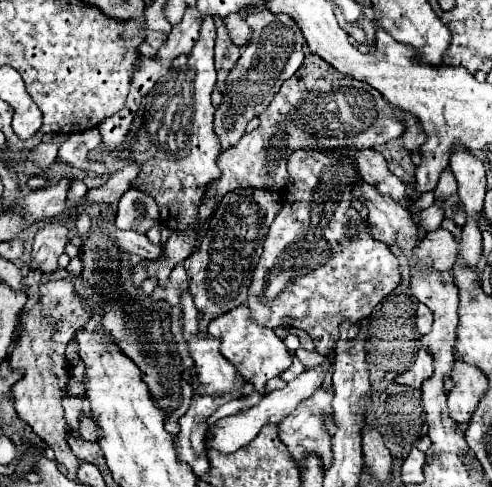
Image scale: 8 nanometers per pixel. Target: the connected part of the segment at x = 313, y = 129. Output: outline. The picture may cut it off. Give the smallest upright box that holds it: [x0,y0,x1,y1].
[130,47,404,289]

